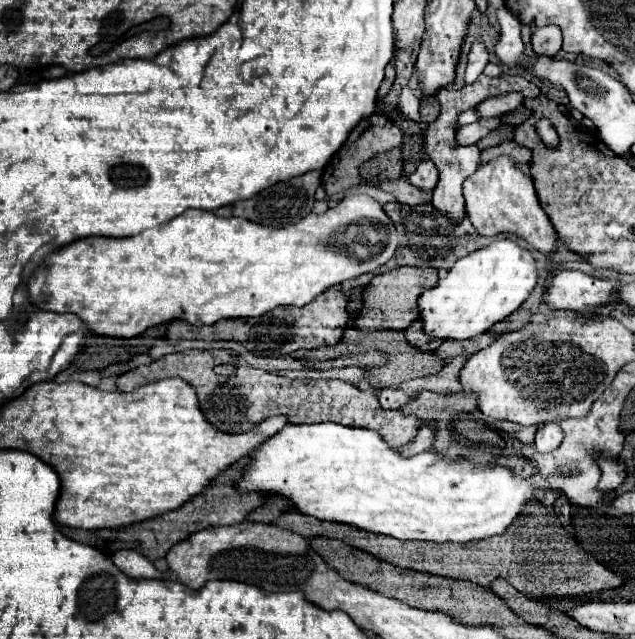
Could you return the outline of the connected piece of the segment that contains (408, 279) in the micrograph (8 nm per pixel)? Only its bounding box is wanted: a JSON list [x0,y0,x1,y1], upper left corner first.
[354,267,438,331]

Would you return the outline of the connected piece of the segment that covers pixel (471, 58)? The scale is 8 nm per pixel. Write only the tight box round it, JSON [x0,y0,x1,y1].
[464,43,490,85]

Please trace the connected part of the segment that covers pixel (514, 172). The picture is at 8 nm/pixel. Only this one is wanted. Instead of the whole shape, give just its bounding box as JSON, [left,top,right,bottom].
[464,155,556,253]

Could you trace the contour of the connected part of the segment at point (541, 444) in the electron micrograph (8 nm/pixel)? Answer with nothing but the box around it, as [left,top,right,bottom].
[534,423,564,453]

